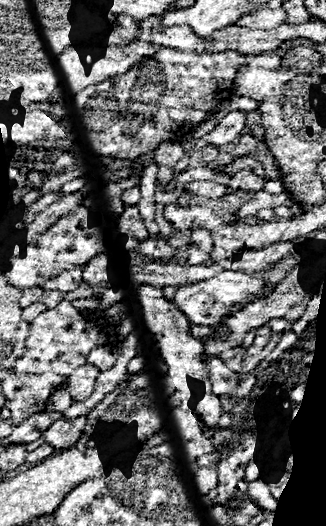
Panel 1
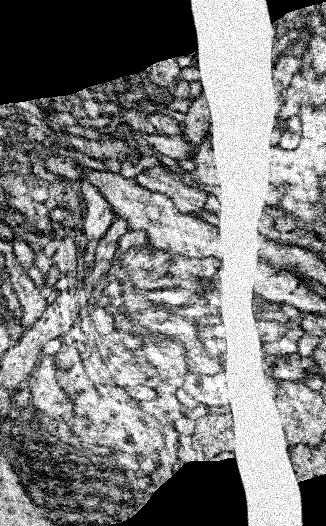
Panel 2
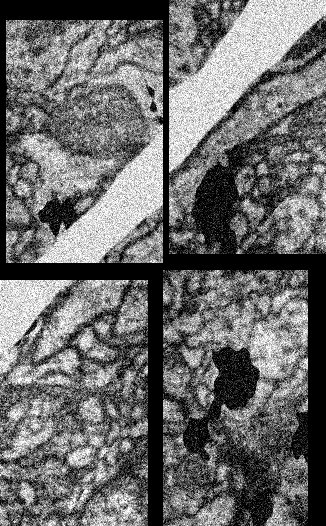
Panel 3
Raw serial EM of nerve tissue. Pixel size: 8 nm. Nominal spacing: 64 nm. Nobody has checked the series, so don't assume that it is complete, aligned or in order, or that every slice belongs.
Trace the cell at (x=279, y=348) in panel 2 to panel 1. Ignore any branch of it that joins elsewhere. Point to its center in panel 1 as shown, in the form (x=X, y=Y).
(x=59, y=400)

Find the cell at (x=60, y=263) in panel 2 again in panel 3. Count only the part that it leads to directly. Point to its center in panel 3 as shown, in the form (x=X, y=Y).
(x=92, y=409)

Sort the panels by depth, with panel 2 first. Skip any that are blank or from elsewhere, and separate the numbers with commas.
2, 3, 1

